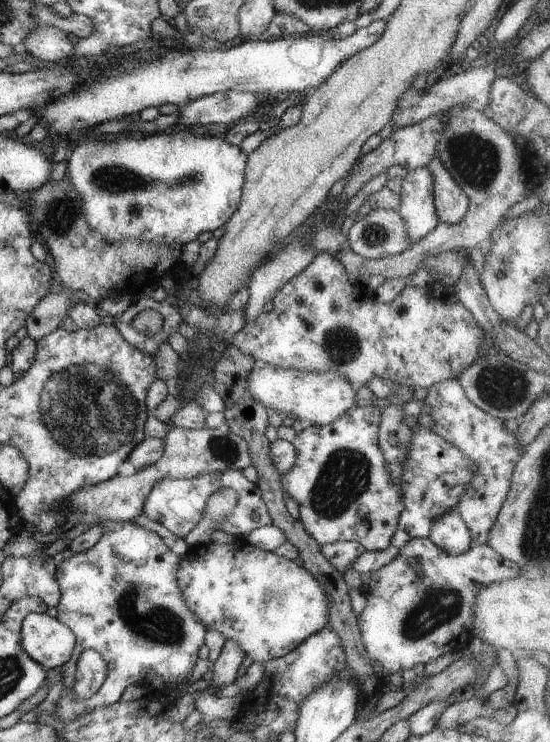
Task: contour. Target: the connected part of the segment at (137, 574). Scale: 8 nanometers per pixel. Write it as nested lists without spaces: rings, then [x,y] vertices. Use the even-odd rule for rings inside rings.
[[[98,520],[96,525],[104,527],[102,538],[90,549],[74,554],[57,567],[56,580],[61,598],[56,610],[56,619],[62,622],[76,636],[76,645],[70,661],[60,667],[62,674],[63,695],[55,702],[53,716],[60,723],[74,723],[98,708],[110,706],[121,701],[121,698],[134,684],[147,684],[150,679],[159,677],[172,687],[184,684],[198,660],[198,651],[205,644],[206,626],[190,612],[182,598],[178,584],[180,556],[177,556],[164,544],[164,540],[151,530],[142,528],[129,521],[111,522]],[[96,650],[107,665],[107,676],[100,689],[86,698],[78,700],[72,694],[77,663],[82,652]]]

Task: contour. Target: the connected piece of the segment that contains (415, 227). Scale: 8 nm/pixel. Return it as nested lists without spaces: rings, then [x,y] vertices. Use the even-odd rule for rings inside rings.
[[[428,166],[410,169],[403,178],[400,190],[400,204],[396,209],[406,223],[410,240],[418,242],[440,223],[434,204],[433,176]]]

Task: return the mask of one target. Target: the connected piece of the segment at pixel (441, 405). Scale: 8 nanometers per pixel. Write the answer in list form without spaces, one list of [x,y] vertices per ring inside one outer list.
[[[457,379],[433,384],[428,389],[424,398],[423,414],[428,414],[432,419],[431,431],[435,435],[458,447],[477,464],[474,478],[467,485],[456,509],[467,524],[473,542],[487,544],[488,531],[508,496],[515,464],[522,456],[517,436],[504,428],[504,421],[490,416],[472,404]]]

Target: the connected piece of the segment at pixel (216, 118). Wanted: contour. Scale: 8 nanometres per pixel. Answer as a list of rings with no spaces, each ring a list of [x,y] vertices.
[[[226,90],[202,96],[183,107],[178,124],[184,126],[208,126],[232,124],[247,119],[258,105],[256,95],[250,92]]]

